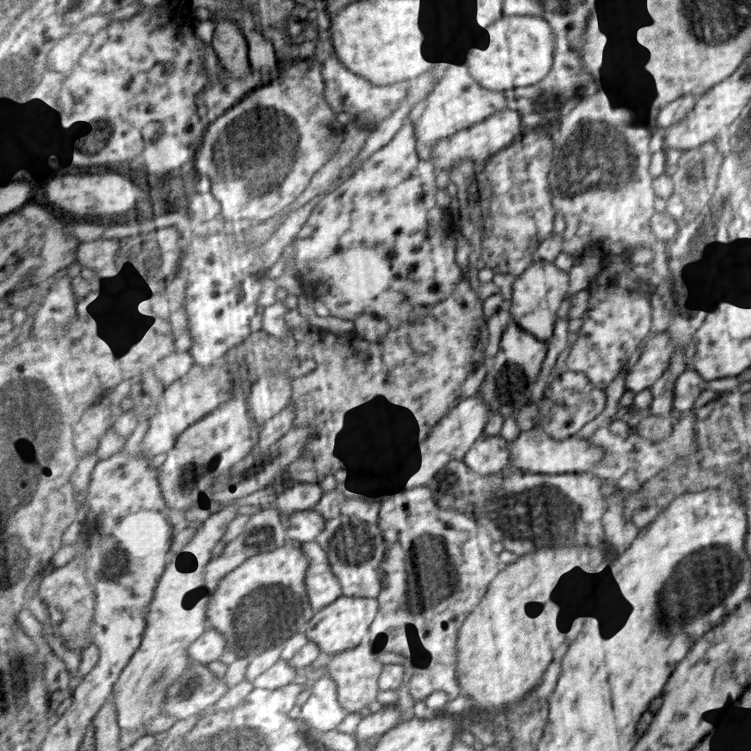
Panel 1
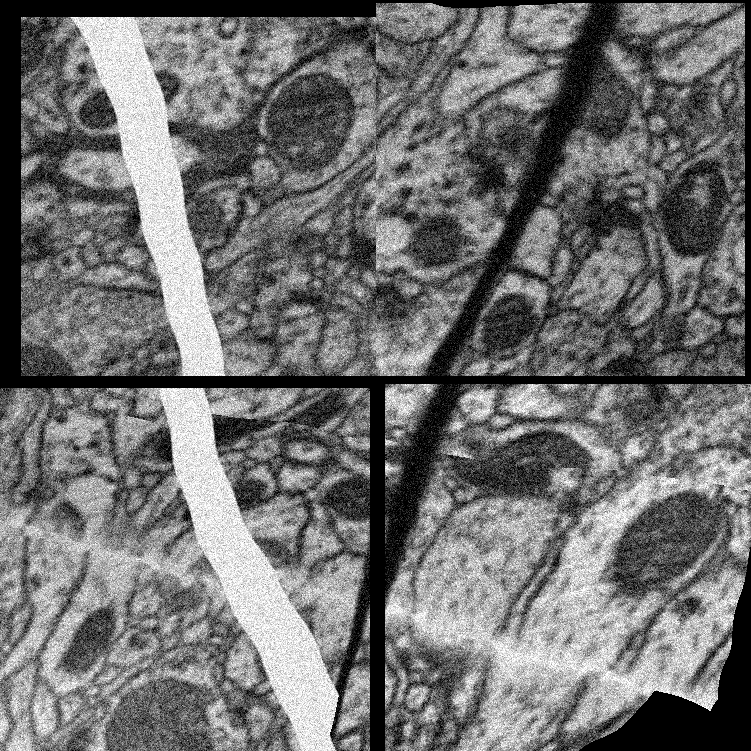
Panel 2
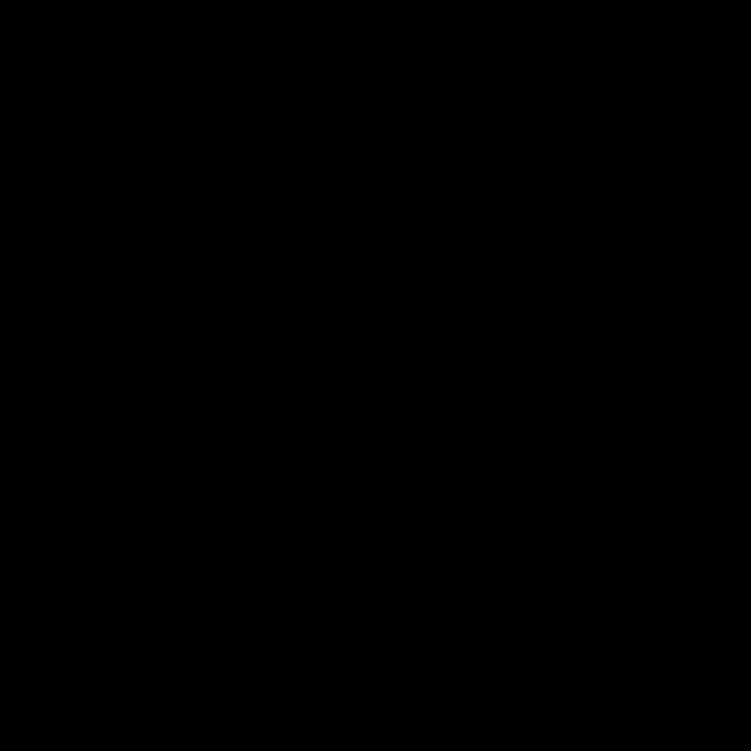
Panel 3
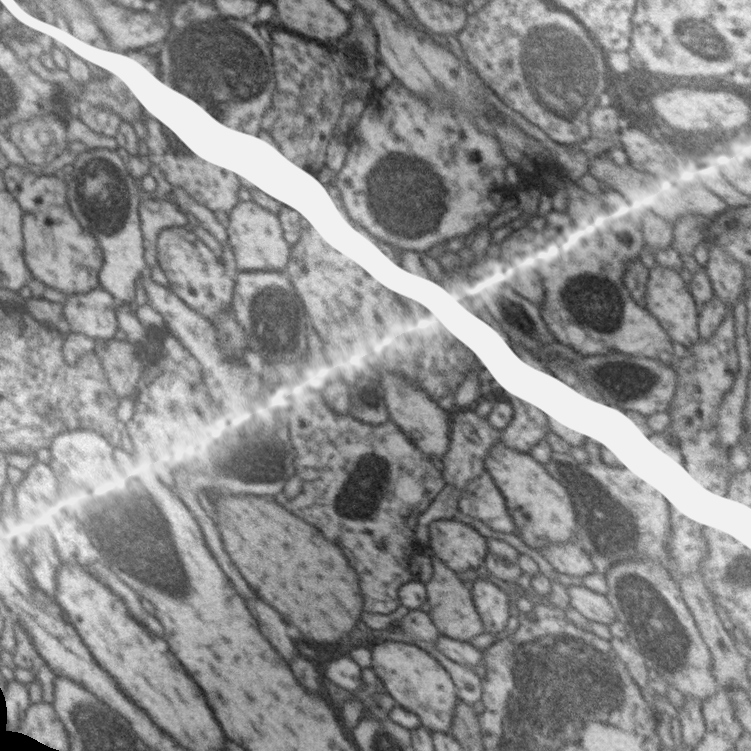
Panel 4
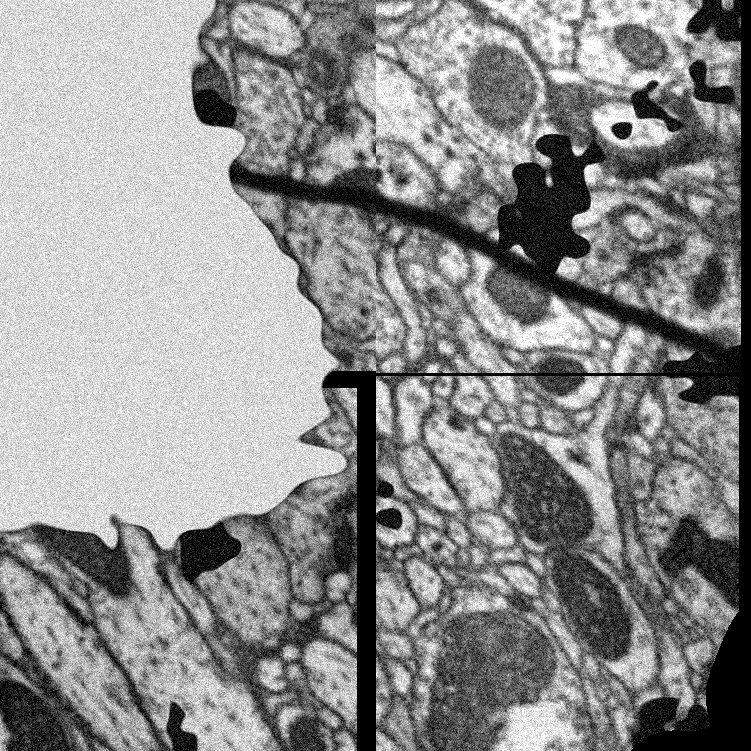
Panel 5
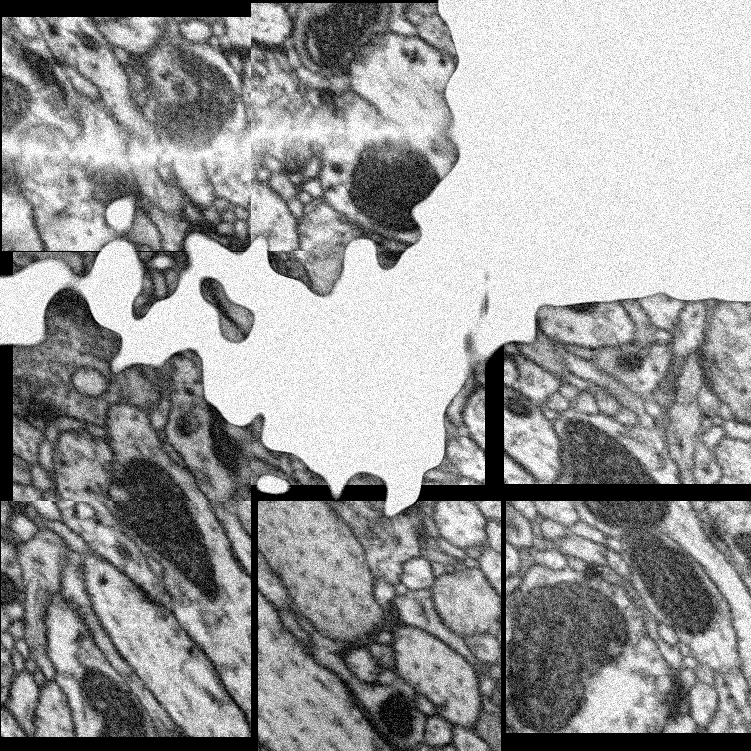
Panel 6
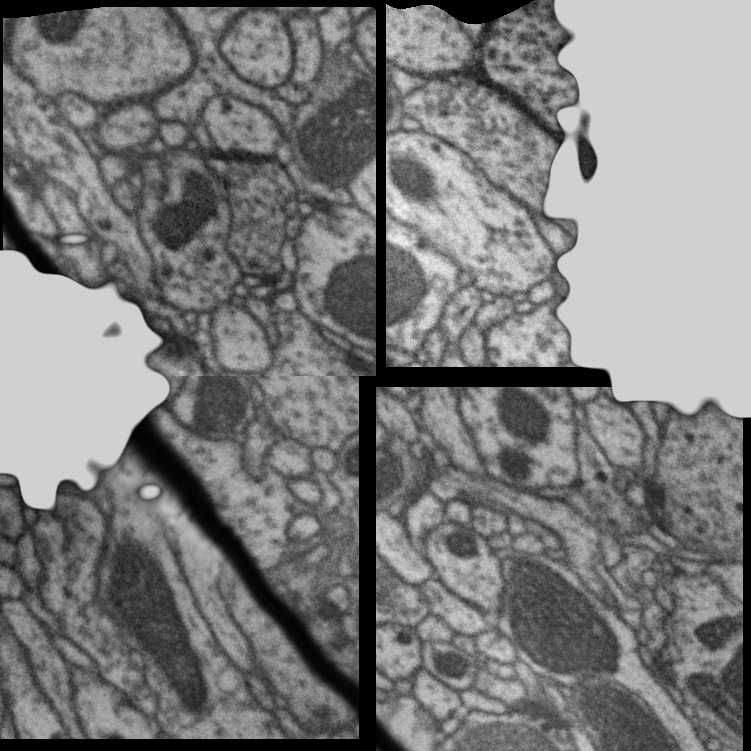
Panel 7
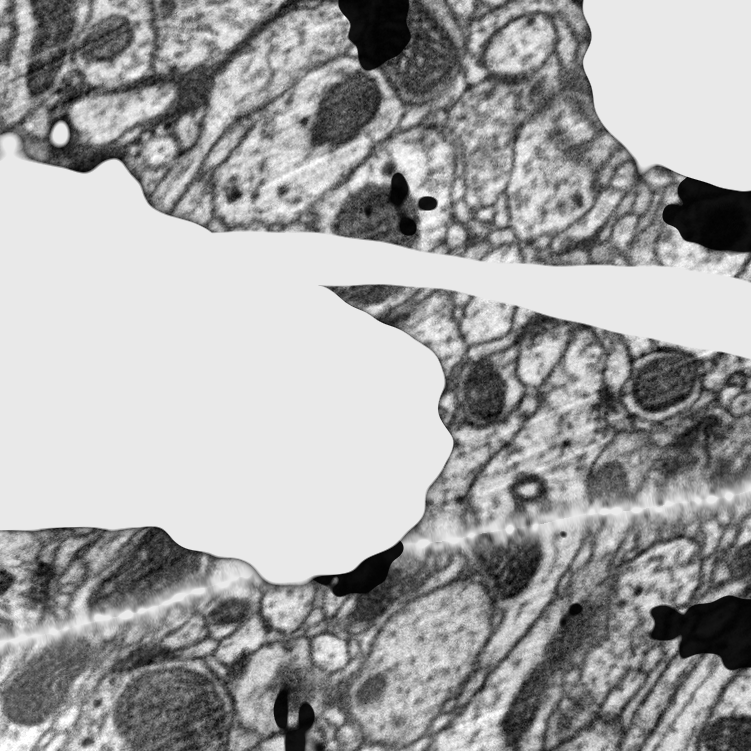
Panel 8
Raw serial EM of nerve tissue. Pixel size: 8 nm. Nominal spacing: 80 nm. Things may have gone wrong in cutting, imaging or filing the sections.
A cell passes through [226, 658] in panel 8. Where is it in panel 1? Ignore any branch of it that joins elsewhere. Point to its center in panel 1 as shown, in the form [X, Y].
[320, 709]

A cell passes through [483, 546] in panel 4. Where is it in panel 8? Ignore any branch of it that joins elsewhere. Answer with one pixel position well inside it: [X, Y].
[286, 603]

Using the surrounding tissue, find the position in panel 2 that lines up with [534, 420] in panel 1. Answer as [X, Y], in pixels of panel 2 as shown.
[528, 357]

